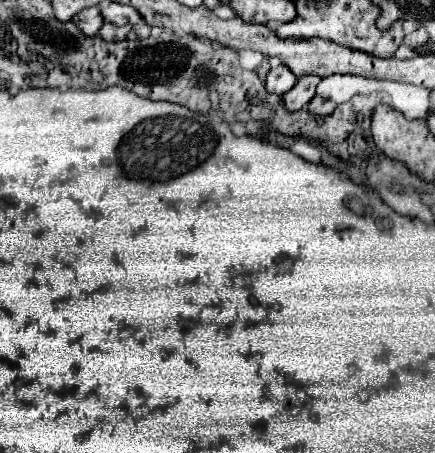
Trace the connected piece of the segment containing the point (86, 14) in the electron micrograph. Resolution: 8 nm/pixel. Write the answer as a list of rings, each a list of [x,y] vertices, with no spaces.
[[[96,6],[78,12],[78,14],[74,16],[74,22],[76,22],[78,28],[80,28],[84,34],[88,34],[88,36],[98,34],[98,30],[100,30],[102,24],[104,24],[104,20],[102,20],[102,16],[100,16],[100,10],[98,10]]]

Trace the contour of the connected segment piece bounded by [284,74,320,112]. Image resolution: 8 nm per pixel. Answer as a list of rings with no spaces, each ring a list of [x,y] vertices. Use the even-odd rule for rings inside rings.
[[[302,76],[296,86],[284,94],[284,106],[288,112],[298,112],[302,110],[312,98],[314,98],[314,90],[320,82],[320,76]]]

